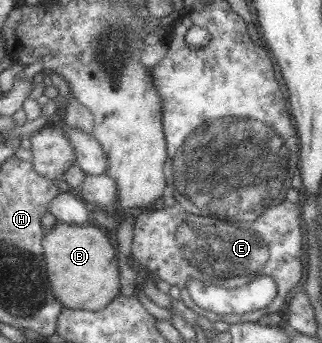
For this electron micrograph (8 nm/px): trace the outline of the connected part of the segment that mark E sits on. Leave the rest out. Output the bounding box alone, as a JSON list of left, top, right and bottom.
[130,201,303,326]

